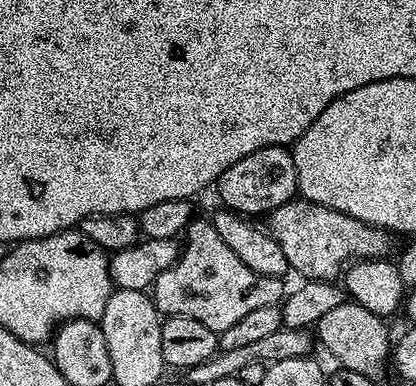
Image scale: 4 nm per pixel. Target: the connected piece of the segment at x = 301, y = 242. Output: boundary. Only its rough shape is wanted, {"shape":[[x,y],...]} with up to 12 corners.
{"shape":[[314,201],[267,228],[295,274],[333,281],[385,259],[390,234]]}

